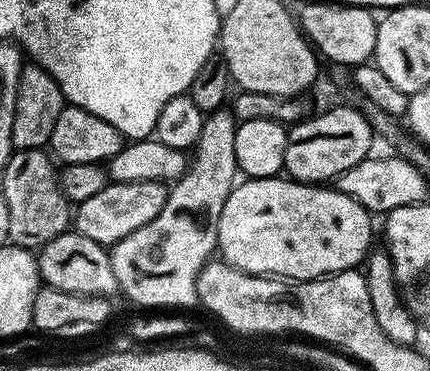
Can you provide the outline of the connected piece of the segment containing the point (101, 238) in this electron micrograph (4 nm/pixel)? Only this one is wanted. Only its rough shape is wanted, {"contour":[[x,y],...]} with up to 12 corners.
{"contour":[[106,182],[72,230],[106,249],[155,221],[169,187]]}

